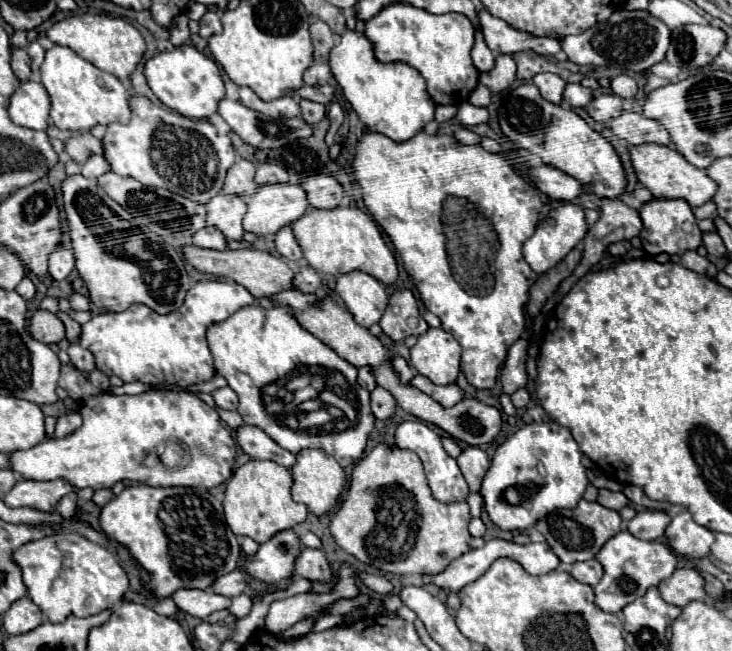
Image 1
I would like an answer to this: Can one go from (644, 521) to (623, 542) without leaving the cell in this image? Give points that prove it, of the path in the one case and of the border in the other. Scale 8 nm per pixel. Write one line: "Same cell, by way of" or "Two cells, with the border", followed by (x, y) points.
Two cells, with the border (624, 527), (631, 534), (633, 534), (635, 538), (638, 538), (639, 540), (646, 540), (649, 542), (665, 540)

